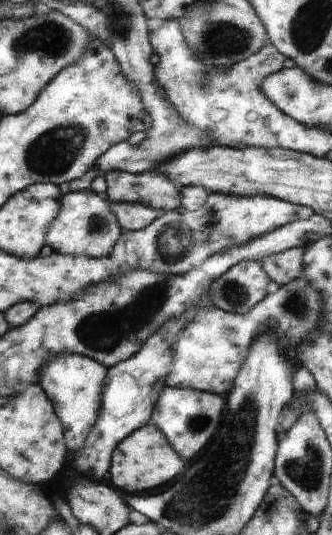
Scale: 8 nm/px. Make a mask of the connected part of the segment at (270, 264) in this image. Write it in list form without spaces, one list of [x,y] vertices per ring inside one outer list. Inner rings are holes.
[[[303,247],[291,248],[283,253],[268,255],[259,263],[265,270],[267,277],[270,277],[277,287],[281,287],[300,276],[301,268],[303,268],[303,254]]]

